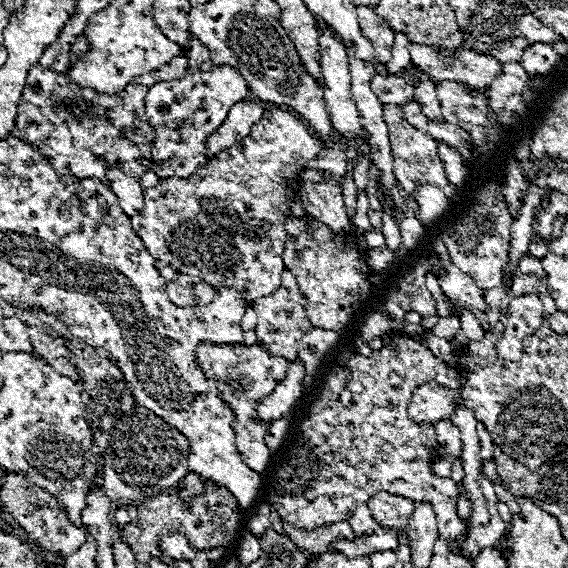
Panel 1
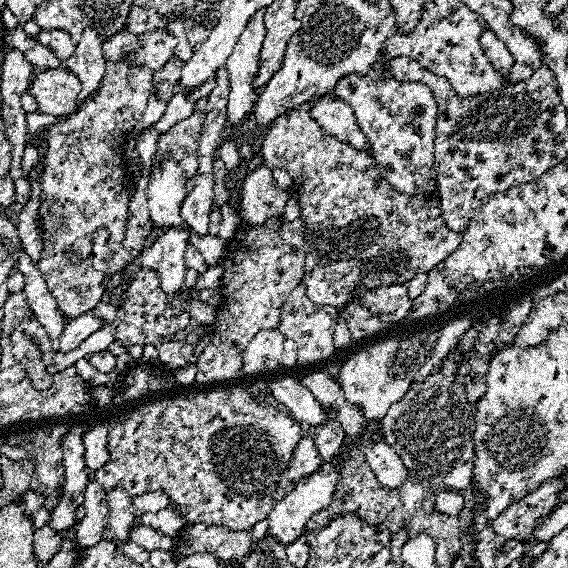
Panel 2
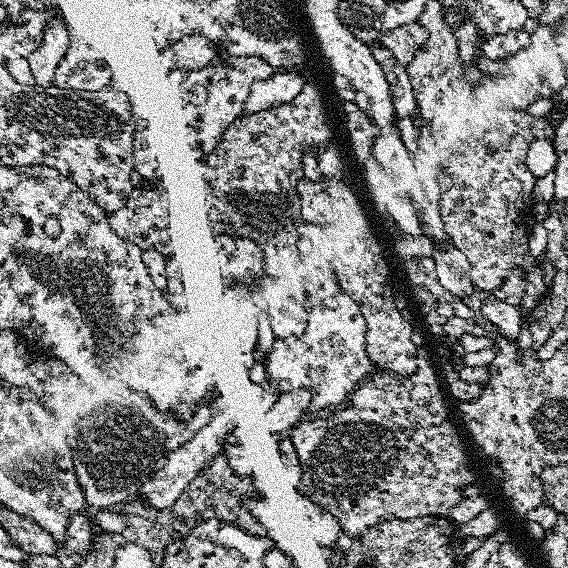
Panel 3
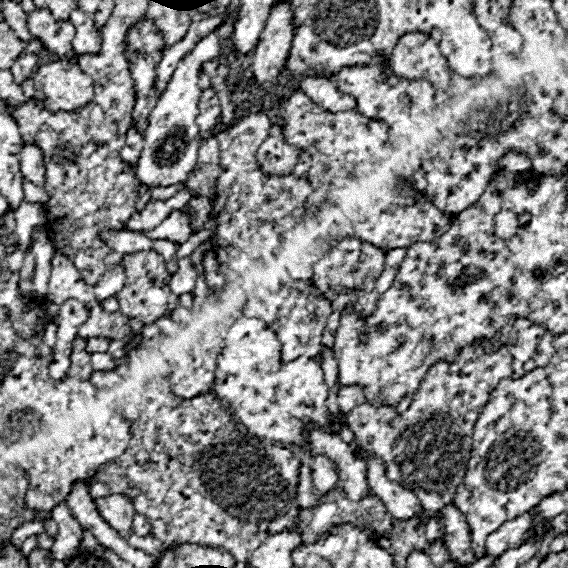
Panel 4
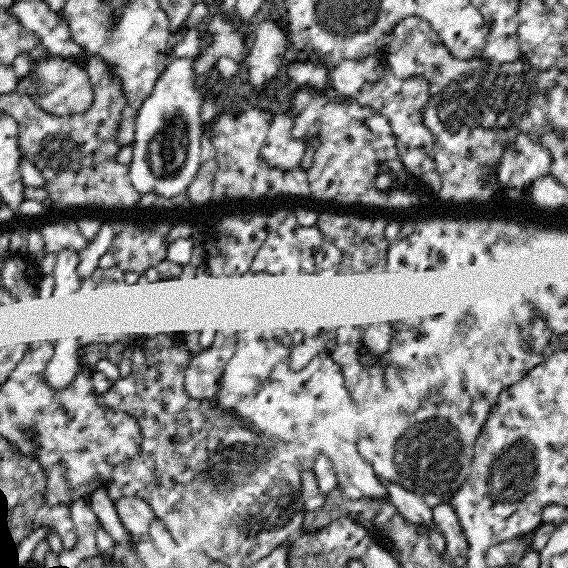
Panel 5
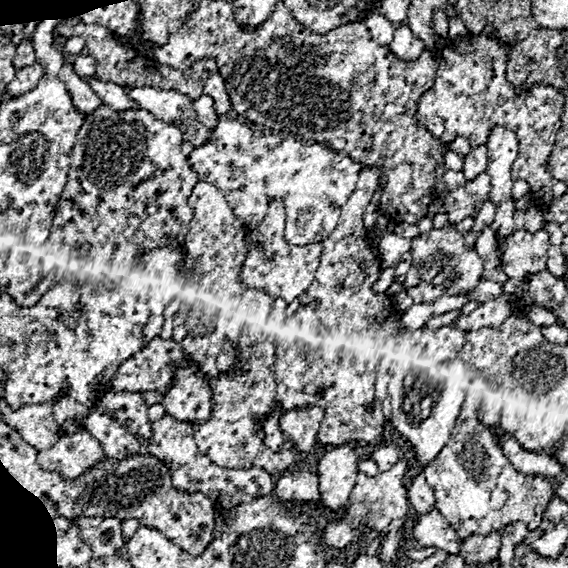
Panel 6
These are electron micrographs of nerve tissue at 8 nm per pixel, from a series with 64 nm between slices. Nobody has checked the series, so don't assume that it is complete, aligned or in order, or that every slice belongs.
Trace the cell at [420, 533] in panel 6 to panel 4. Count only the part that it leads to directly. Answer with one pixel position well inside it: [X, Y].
[171, 18]

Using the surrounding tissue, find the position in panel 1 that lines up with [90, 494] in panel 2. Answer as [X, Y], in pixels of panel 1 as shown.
[455, 497]

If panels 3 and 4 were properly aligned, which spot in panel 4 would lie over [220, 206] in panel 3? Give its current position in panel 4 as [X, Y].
[367, 219]

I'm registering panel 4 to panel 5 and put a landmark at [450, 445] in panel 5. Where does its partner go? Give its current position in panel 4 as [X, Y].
[449, 441]

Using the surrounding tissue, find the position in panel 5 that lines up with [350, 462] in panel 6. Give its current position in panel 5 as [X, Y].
[248, 81]

